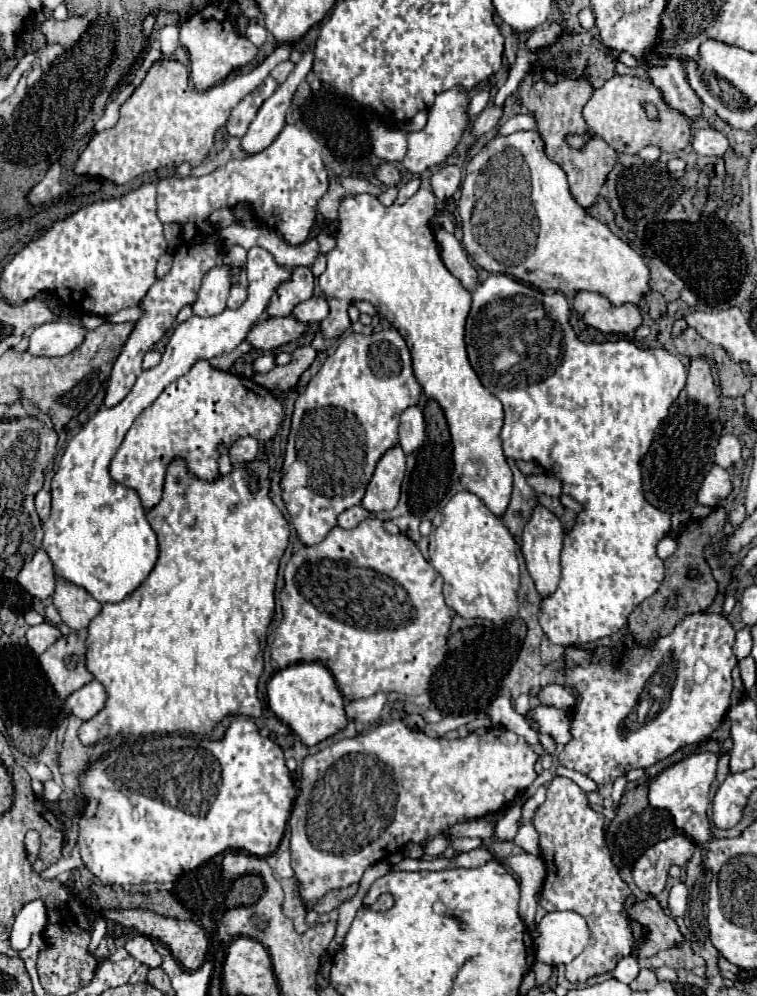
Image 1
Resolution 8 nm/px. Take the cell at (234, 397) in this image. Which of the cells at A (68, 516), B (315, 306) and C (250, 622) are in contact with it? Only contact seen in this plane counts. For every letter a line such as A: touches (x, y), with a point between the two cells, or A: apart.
A: touches (129, 428)
B: apart
C: touches (187, 470)

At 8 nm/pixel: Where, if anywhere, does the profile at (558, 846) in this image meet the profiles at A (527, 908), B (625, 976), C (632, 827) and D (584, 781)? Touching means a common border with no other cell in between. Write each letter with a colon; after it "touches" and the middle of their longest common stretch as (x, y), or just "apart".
A: touches (545, 871)
B: touches (621, 958)
C: touches (609, 849)
D: touches (573, 781)

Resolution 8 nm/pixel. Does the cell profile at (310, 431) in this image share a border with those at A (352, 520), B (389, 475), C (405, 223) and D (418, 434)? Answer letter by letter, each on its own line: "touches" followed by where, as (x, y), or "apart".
A: touches (344, 510)
B: touches (373, 471)
C: touches (410, 356)
D: touches (398, 420)

